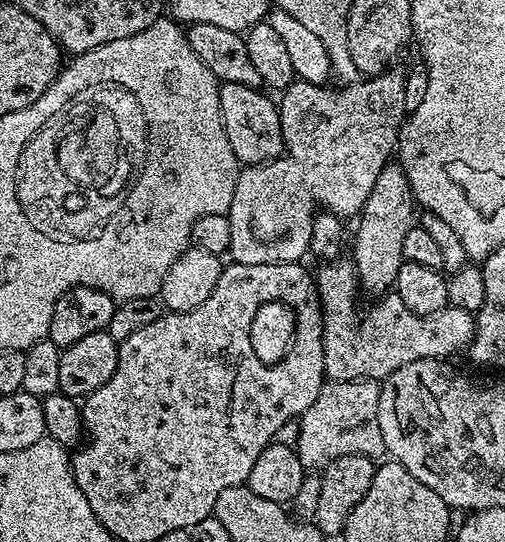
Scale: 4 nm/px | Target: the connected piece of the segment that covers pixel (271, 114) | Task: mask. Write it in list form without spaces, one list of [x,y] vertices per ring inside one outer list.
[[[221,83],[219,87],[223,129],[238,164],[245,167],[260,167],[262,163],[272,163],[274,159],[285,155],[285,138],[278,104],[274,100],[272,103],[264,93],[264,90],[256,87],[234,83]]]

